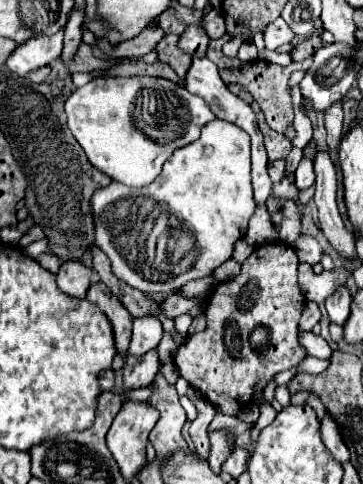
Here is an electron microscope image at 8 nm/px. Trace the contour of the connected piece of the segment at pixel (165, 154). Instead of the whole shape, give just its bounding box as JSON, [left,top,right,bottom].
[64,77,214,187]

